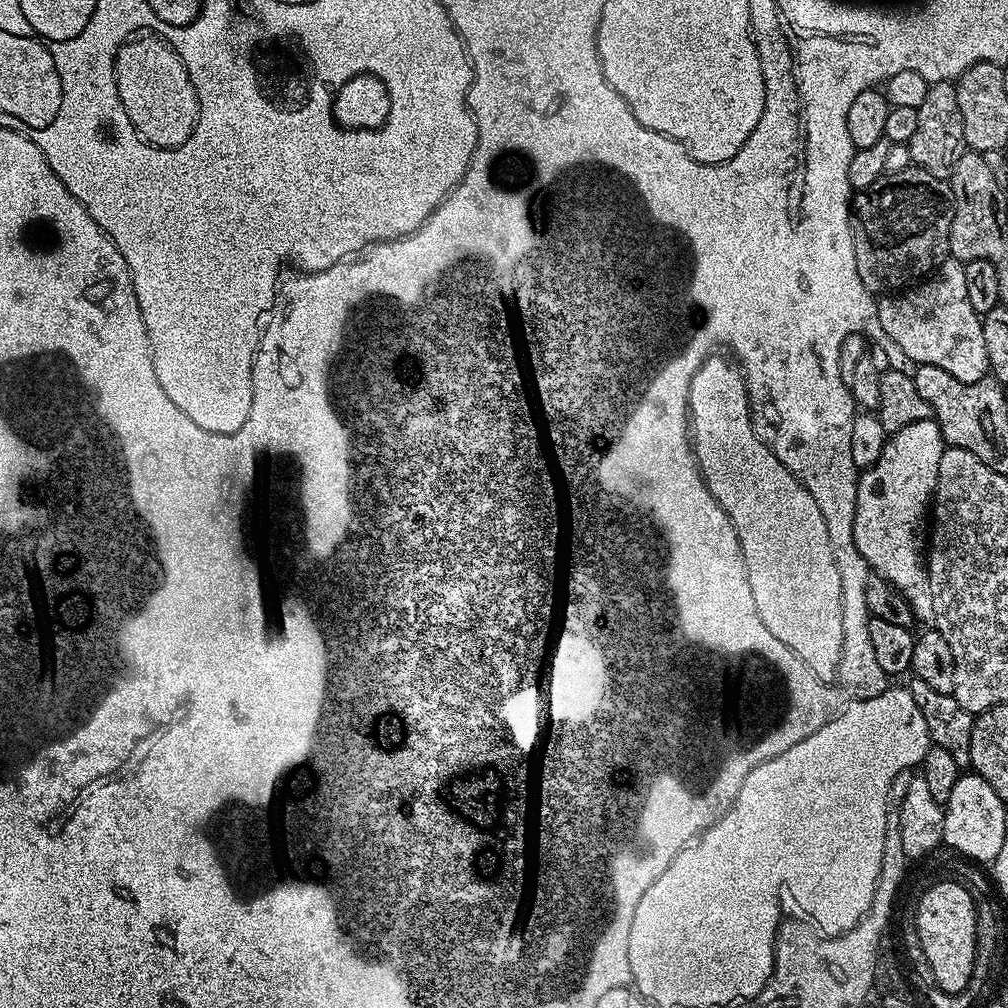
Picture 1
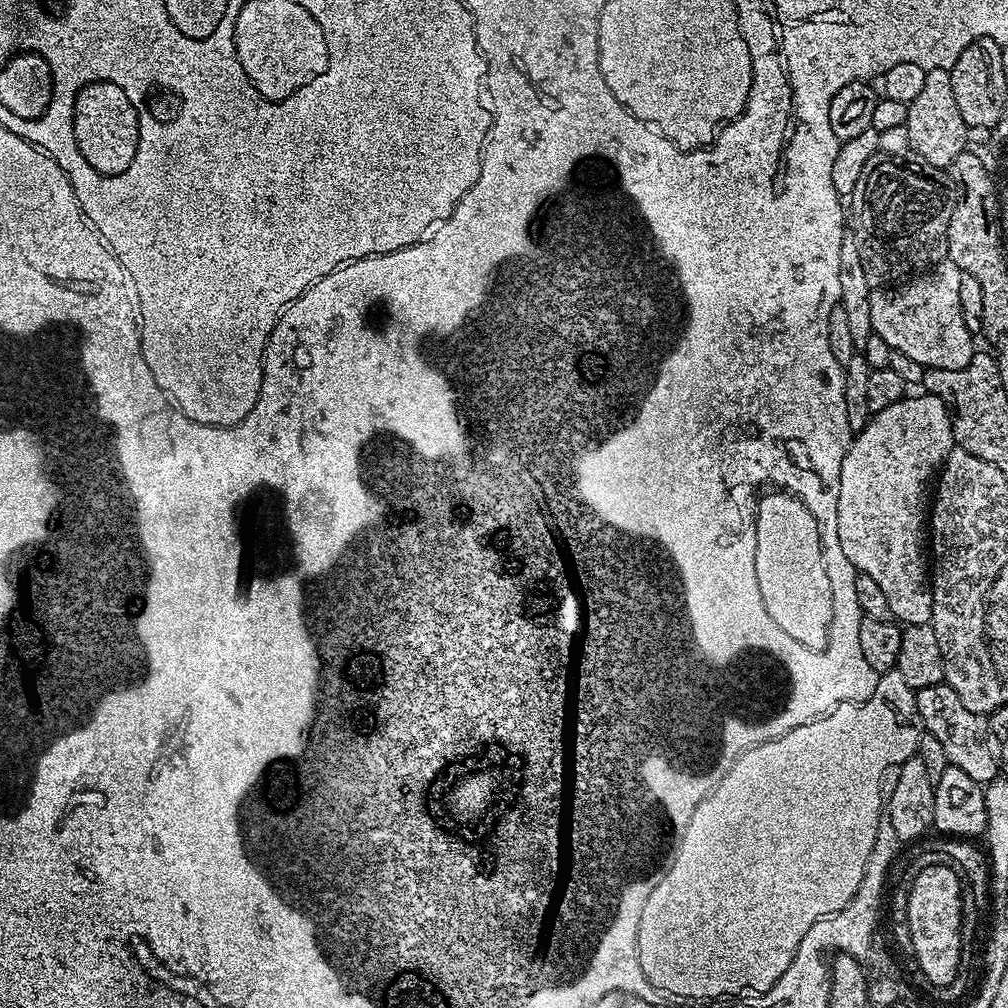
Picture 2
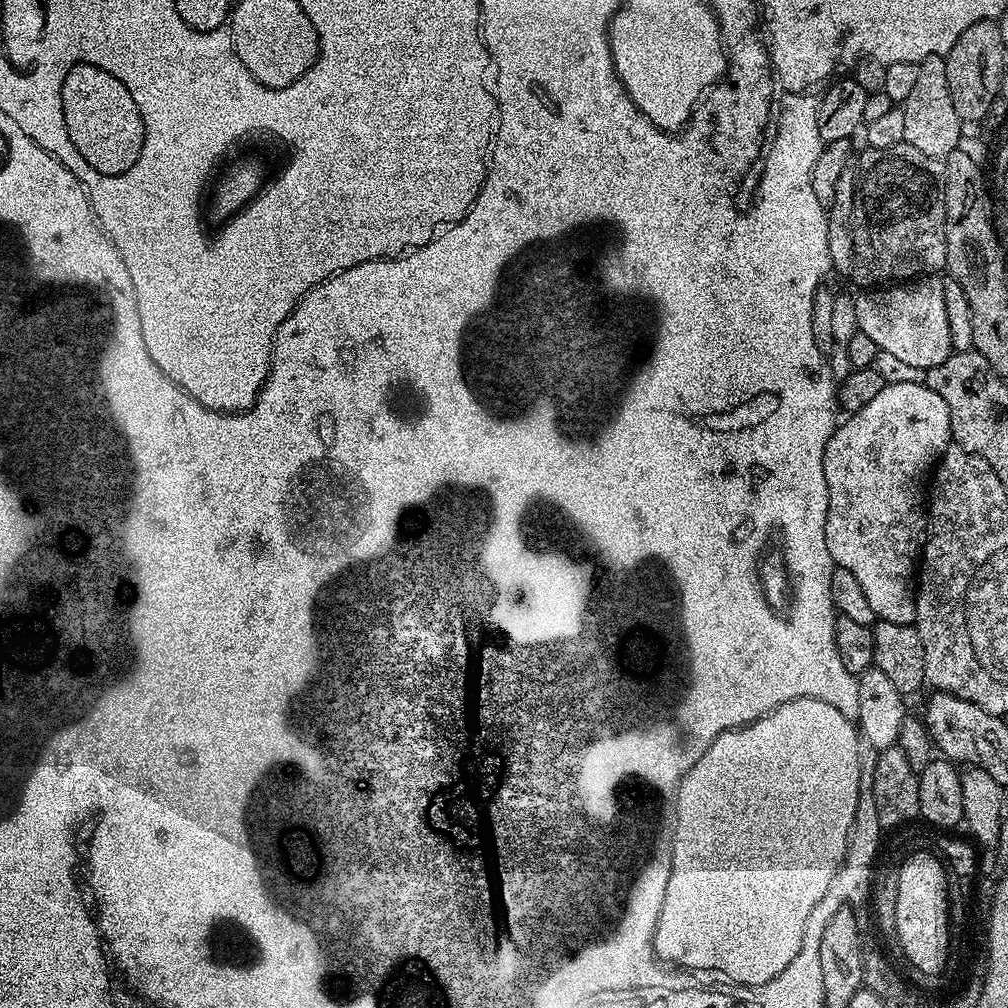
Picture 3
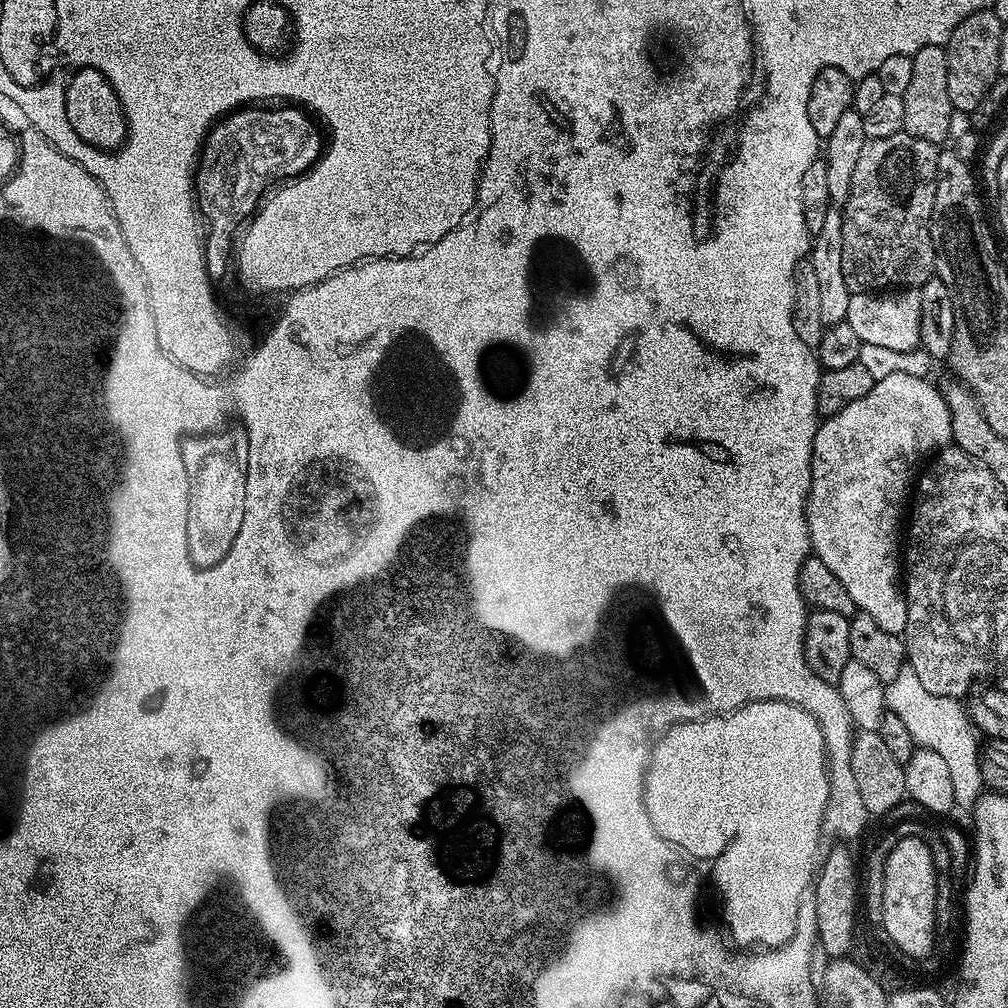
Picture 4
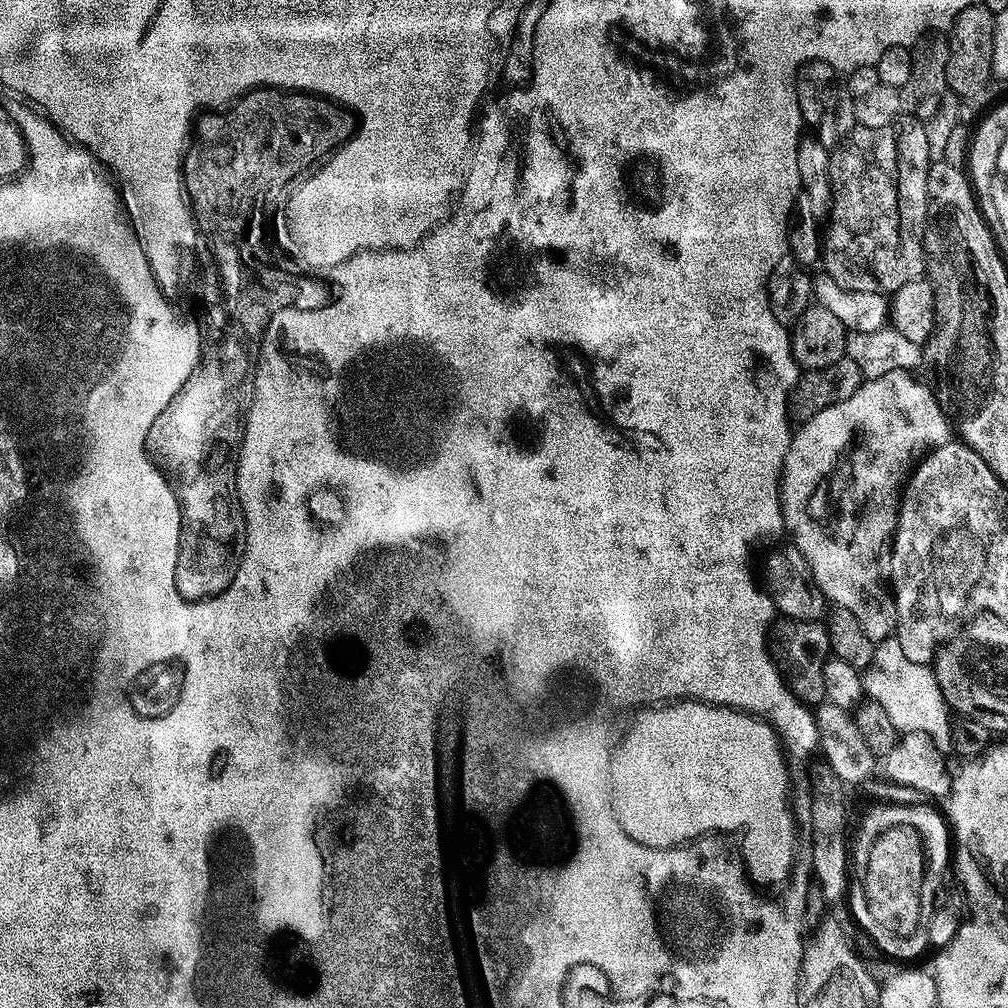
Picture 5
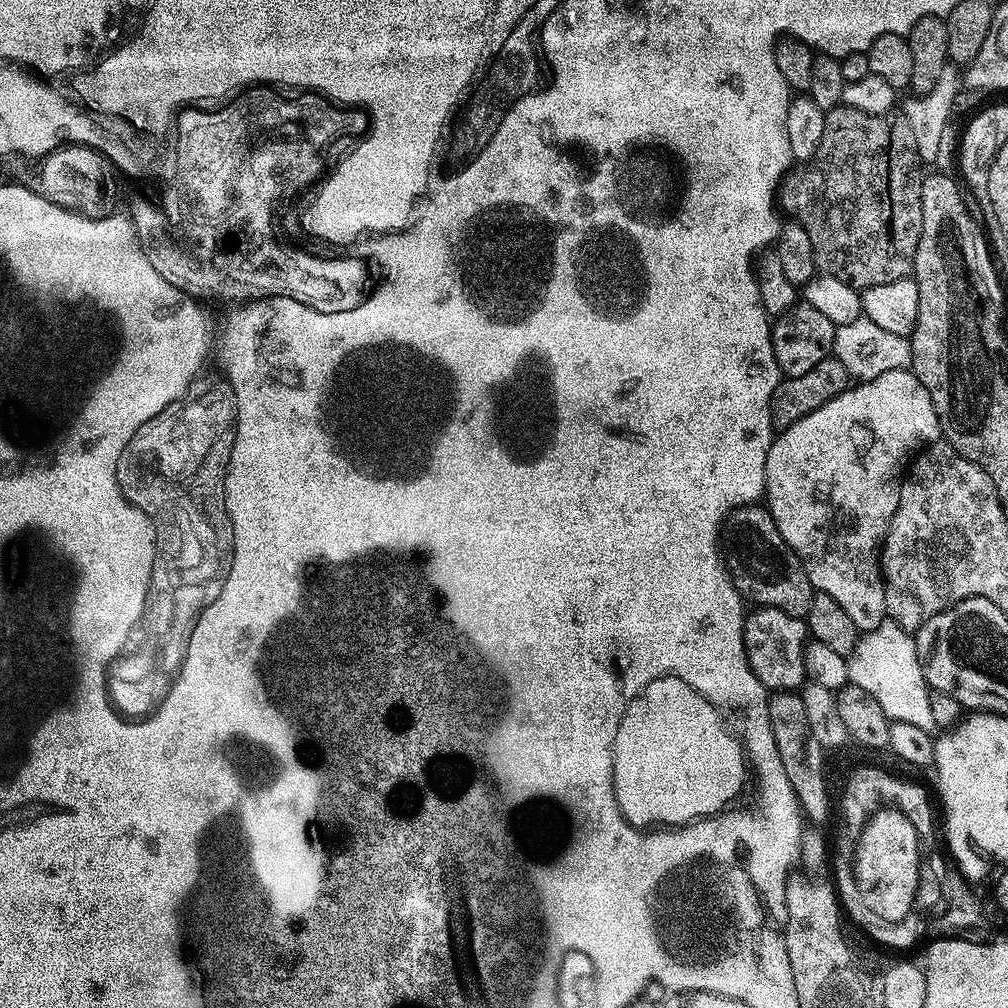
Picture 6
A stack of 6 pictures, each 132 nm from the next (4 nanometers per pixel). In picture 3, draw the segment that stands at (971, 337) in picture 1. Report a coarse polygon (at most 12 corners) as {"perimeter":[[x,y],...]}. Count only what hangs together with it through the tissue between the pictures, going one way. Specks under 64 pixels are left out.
{"perimeter":[[944,280],[855,297],[859,332],[906,366],[952,355]]}

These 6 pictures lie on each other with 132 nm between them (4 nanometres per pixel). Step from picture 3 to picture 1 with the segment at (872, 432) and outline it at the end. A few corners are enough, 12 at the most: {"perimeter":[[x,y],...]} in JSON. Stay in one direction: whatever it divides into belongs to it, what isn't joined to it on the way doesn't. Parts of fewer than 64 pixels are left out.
{"perimeter":[[929,418],[859,473],[852,542],[917,621],[936,615],[925,519],[946,445]]}

